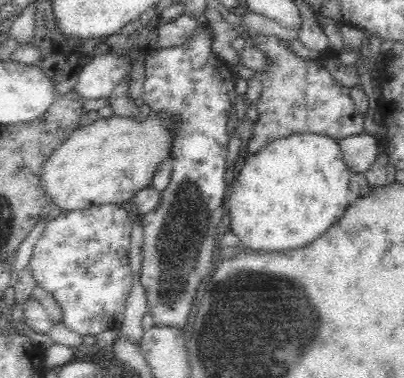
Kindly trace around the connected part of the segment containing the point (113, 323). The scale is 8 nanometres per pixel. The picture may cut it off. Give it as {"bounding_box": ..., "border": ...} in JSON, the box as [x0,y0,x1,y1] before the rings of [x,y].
{"bounding_box":[27,205,138,336],"border":[[[98,205],[82,210],[62,210],[46,223],[42,236],[32,250],[27,269],[40,288],[52,293],[63,312],[65,327],[78,335],[96,336],[119,329],[124,319],[126,299],[132,284],[130,269],[130,232],[138,214],[130,214],[122,205]]]}

